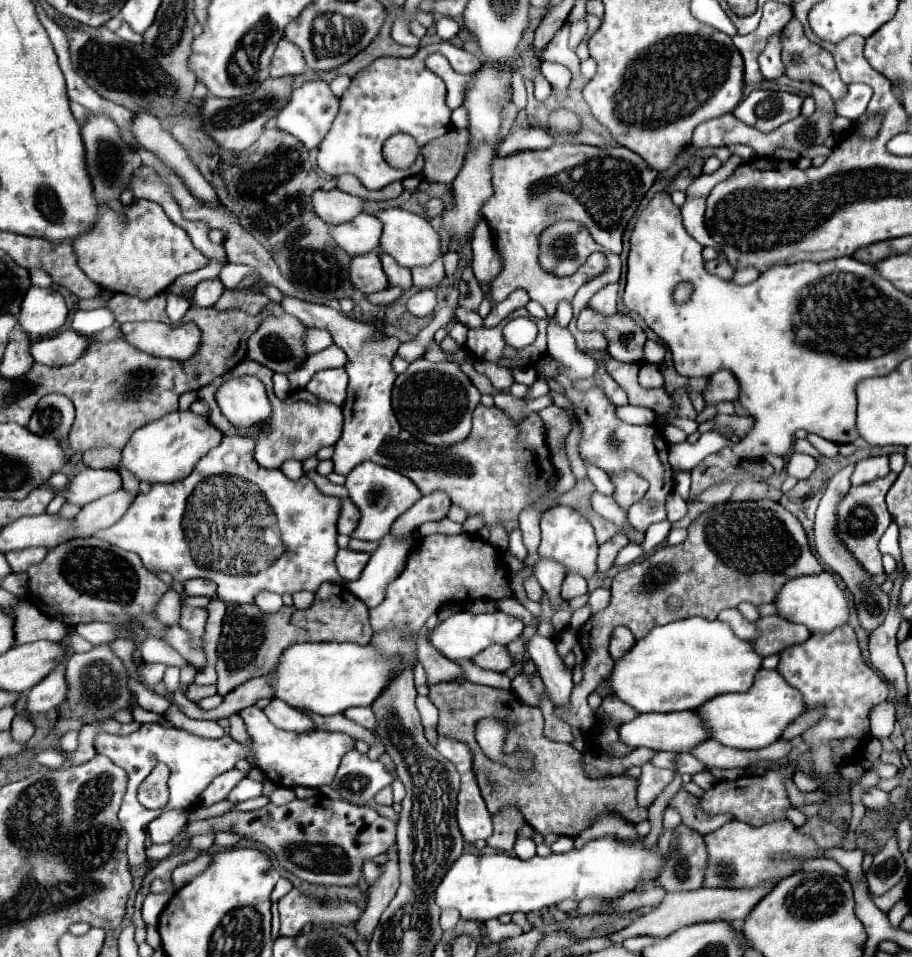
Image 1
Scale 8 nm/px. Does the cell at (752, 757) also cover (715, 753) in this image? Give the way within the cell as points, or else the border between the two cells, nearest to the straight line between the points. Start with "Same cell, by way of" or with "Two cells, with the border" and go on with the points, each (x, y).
Same cell, by way of (734, 758)

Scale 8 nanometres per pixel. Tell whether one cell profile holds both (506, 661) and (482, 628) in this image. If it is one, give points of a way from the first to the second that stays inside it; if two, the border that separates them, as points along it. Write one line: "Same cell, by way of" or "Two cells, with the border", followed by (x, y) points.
Two cells, with the border (472, 659), (474, 656), (476, 656), (476, 654), (479, 654), (482, 650), (486, 650), (486, 648), (489, 648), (490, 646), (507, 646)

